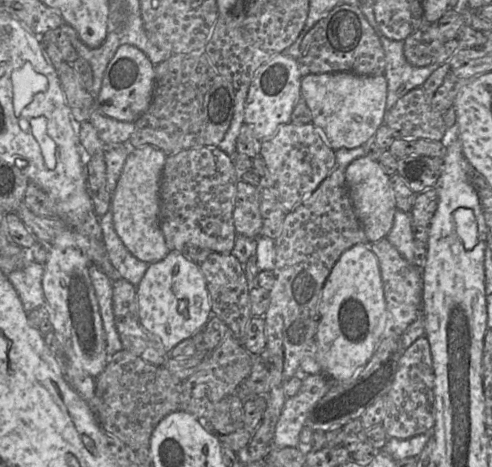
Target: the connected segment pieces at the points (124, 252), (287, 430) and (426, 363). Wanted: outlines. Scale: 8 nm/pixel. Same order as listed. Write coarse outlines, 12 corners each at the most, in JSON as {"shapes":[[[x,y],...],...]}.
{"shapes":[[[100,217],[103,244],[120,278],[137,286],[149,263],[134,257],[114,228]],[[321,373],[302,376],[286,398],[273,447],[298,447],[308,414],[333,383]],[[417,338],[400,357],[384,396],[390,438],[434,425],[430,345]]]}

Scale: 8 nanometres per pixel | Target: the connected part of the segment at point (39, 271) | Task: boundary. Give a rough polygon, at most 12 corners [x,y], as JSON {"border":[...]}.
{"border":[[44,264],[6,275],[26,313],[45,305]]}

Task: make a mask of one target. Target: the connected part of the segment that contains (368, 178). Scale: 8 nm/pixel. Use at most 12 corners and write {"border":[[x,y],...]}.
{"border":[[366,155],[344,173],[368,242],[397,210],[390,176]]}

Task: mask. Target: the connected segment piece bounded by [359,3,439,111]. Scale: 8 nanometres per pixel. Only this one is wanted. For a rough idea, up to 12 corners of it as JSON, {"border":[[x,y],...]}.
{"border":[[373,3],[359,7],[384,50],[386,110],[422,87],[439,65],[409,64],[403,42],[381,33]]}

